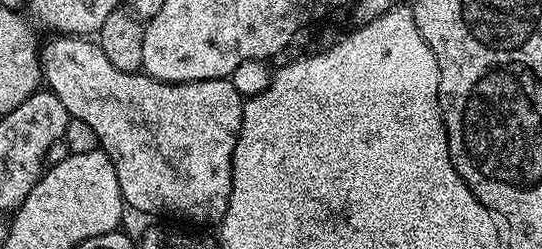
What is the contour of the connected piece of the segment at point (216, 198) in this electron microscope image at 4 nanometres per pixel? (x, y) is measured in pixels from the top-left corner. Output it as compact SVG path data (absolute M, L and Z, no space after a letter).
M55 35L51 39L41 49L46 88L65 103L68 118L76 117L89 123L93 135L97 135L99 148L111 156L117 183L121 183L124 206L139 213L172 213L175 217L188 217L199 225L218 226L233 191L233 151L243 122L245 97L235 90L234 80L158 81L142 71L117 71L98 43L86 36Z

